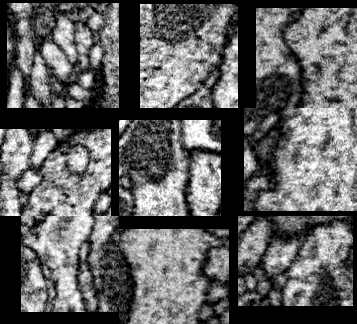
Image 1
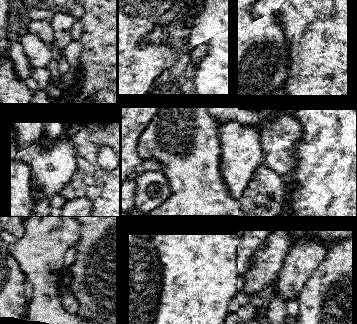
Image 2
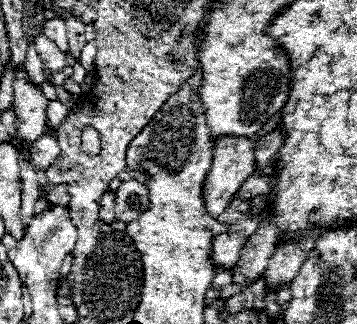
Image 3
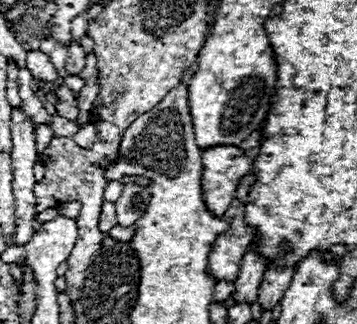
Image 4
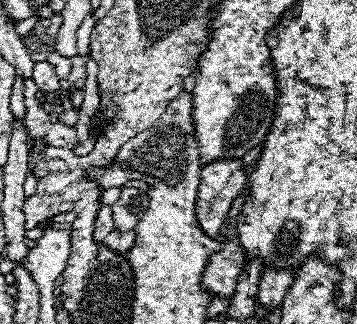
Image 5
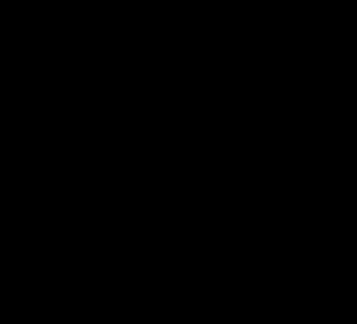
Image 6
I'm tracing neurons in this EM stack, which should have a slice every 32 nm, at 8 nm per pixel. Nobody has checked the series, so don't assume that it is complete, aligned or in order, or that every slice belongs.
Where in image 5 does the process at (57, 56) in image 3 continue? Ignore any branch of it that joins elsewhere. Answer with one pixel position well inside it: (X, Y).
(44, 75)

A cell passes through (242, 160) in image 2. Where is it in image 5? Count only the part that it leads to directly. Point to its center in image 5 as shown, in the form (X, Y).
(220, 183)

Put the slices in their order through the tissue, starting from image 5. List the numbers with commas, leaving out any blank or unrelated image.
5, 4, 1, 3, 2

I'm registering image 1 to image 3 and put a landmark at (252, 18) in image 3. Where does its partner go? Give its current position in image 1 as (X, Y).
(274, 19)

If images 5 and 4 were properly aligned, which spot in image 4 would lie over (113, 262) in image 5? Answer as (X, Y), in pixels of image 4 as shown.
(117, 251)

